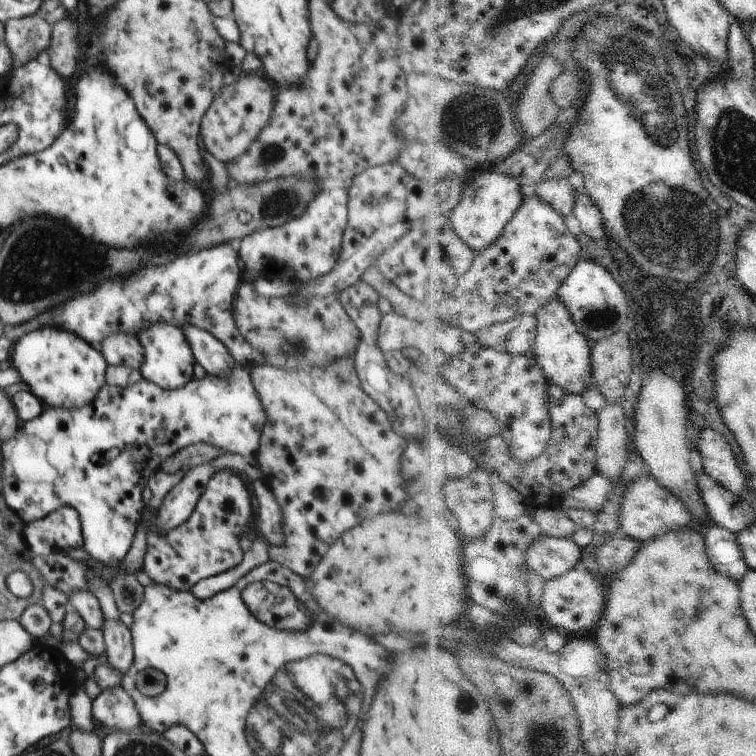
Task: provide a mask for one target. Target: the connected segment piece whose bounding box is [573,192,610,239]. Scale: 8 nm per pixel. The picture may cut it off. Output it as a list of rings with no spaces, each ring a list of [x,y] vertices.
[[[579,192],[577,194],[577,207],[574,209],[573,214],[579,219],[582,231],[589,235],[591,238],[605,238],[606,230],[609,232],[607,235],[610,235],[610,230],[607,228],[605,216],[603,215],[600,205],[592,198],[592,196],[589,195],[588,192],[585,194]]]

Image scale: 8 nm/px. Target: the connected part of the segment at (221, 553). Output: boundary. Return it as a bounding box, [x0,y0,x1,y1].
[142,468,255,591]

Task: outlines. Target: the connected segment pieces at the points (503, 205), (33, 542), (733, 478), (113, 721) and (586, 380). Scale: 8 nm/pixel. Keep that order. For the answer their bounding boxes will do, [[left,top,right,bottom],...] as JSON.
[[451,171,525,252],[24,506,84,555],[697,428,746,495],[91,684,141,731],[535,297,596,394]]

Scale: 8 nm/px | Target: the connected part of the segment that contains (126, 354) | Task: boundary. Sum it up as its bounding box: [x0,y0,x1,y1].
[99,333,144,368]

